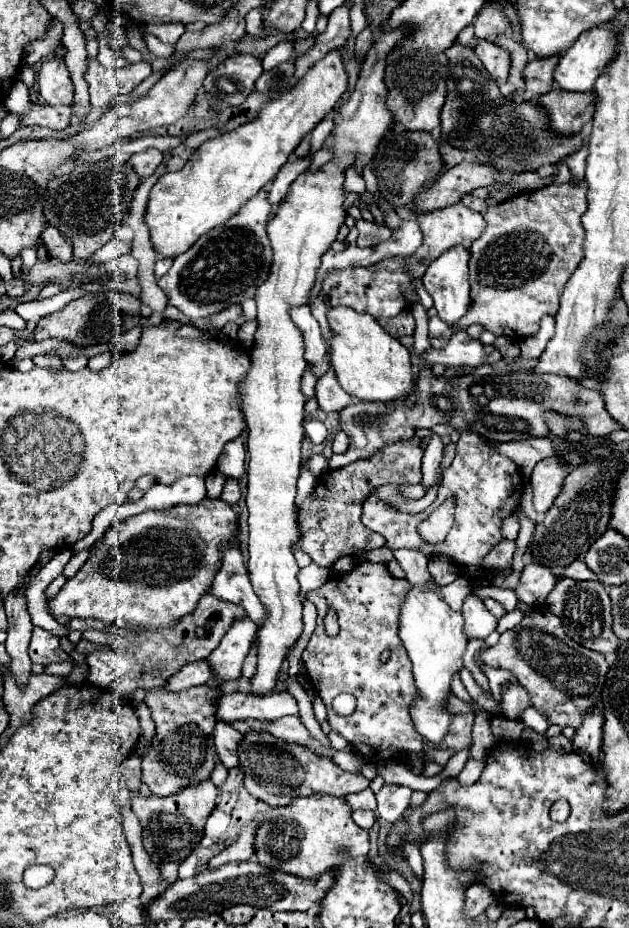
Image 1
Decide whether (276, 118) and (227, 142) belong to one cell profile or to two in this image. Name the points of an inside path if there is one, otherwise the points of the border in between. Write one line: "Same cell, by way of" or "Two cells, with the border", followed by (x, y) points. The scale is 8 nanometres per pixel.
Same cell, by way of (268, 141), (241, 150)

